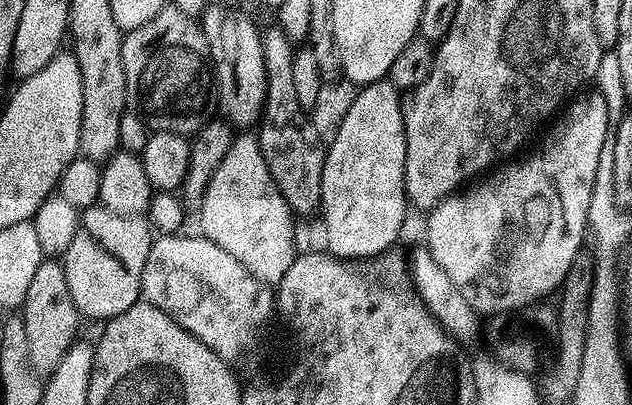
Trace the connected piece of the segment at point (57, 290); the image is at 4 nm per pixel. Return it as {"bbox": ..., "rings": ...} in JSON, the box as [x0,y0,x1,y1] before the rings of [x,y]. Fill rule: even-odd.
{"bbox":[19,260,79,376],"rings":[[[43,260],[39,264],[35,277],[27,287],[25,305],[19,316],[27,328],[27,356],[31,360],[31,368],[42,376],[53,374],[55,368],[59,368],[59,360],[63,360],[67,348],[71,348],[71,344],[79,338],[79,315],[67,289],[65,267],[60,261]]]}

